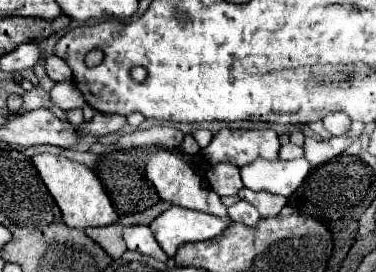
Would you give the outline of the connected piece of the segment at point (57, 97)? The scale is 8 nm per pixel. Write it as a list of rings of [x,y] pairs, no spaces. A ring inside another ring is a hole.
[[[58,82],[58,84],[54,84],[54,88],[50,92],[50,98],[62,110],[82,108],[86,104],[84,96],[80,96],[80,92],[76,90],[76,86],[72,82]]]

